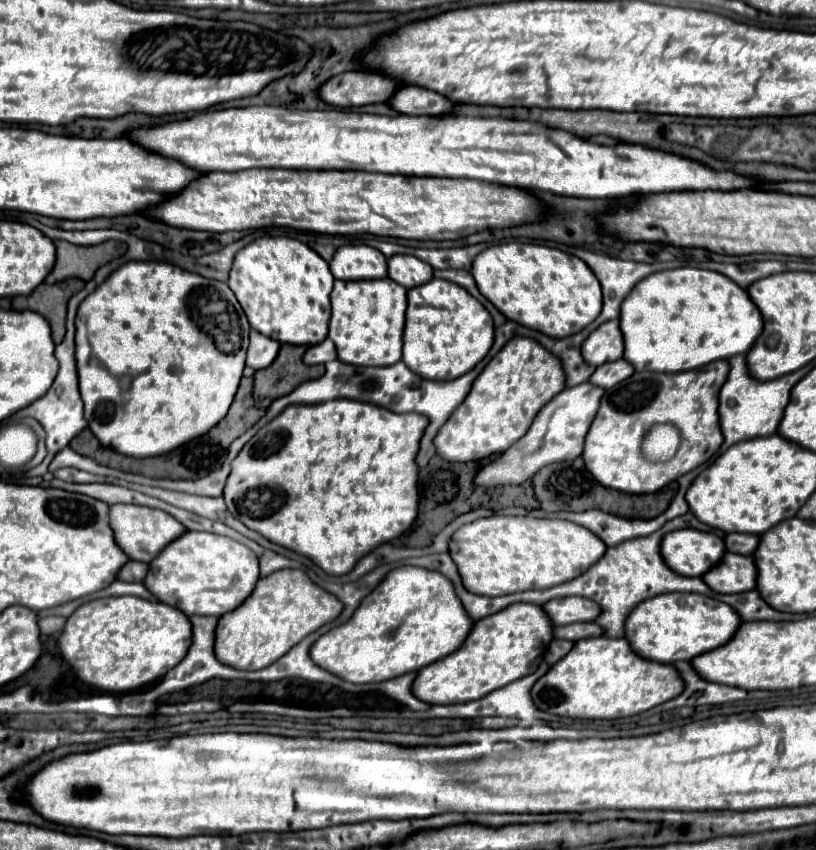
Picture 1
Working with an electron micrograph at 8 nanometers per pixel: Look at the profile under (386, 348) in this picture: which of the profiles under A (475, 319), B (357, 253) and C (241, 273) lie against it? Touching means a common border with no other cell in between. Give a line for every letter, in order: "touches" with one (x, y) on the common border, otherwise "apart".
A: touches (404, 324)
B: touches (360, 279)
C: touches (330, 307)

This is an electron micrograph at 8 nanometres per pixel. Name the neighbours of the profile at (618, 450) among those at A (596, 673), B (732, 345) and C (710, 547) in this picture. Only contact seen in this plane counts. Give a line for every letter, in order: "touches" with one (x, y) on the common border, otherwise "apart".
A: apart
B: touches (680, 371)
C: apart

